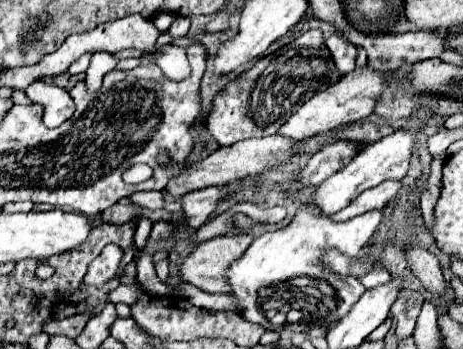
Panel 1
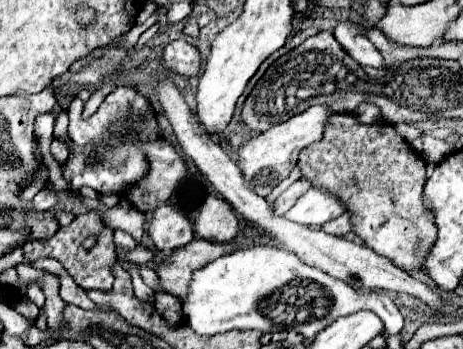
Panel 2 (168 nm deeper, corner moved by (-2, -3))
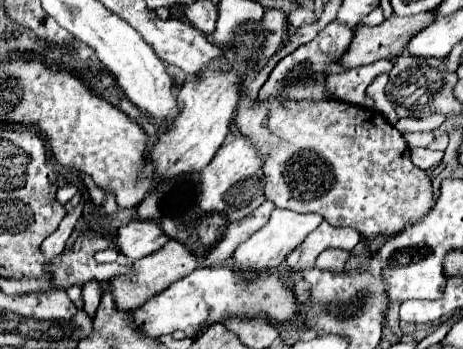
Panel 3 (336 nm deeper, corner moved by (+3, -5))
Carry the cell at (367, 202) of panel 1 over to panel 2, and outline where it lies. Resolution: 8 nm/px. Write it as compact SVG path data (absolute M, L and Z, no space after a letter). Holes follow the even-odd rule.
M342 214L340 218L326 222L326 224L322 226L322 230L328 232L328 234L334 234L334 236L346 236L346 234L352 230L350 216L348 216L348 214Z

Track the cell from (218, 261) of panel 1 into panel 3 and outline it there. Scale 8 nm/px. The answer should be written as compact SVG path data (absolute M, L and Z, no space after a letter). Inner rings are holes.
M169 240L159 252L155 254L149 254L137 262L131 264L133 266L133 274L129 276L115 276L111 280L111 286L113 286L113 296L115 296L115 304L119 308L139 308L143 306L149 298L161 294L163 290L167 290L173 282L181 280L185 274L193 272L197 266L199 266L199 258L189 252L181 242L177 240Z

